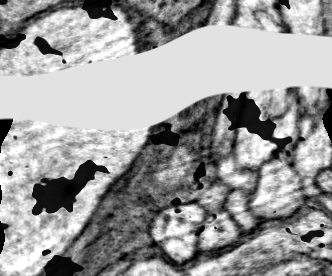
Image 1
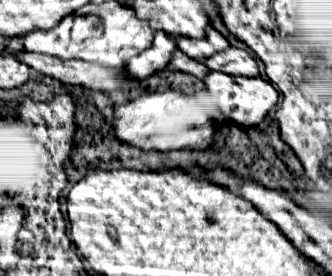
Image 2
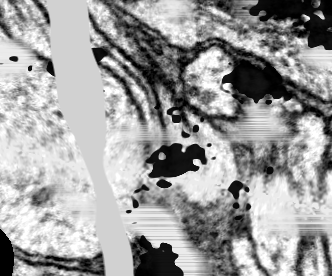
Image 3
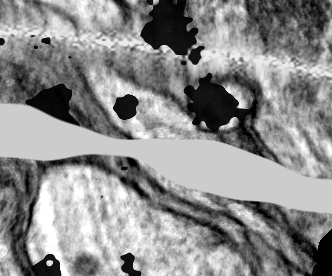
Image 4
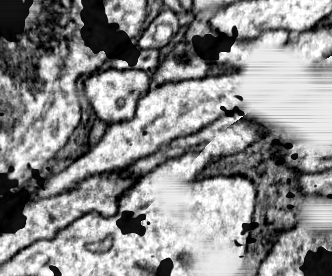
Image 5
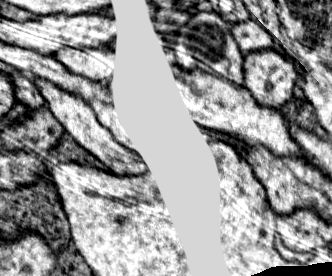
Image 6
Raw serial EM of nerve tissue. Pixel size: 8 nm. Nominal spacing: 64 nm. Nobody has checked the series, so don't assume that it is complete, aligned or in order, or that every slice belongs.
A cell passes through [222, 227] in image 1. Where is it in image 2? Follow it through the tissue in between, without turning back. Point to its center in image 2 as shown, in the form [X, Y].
[237, 62]

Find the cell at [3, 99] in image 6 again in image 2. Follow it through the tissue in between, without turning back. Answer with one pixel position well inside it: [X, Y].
[4, 71]

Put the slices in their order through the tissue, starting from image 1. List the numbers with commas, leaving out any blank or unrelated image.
1, 2, 3, 4, 5, 6

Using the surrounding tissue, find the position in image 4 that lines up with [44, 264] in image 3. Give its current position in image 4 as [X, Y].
[19, 231]

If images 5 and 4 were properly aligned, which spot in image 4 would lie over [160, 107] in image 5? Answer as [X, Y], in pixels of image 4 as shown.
[173, 124]

